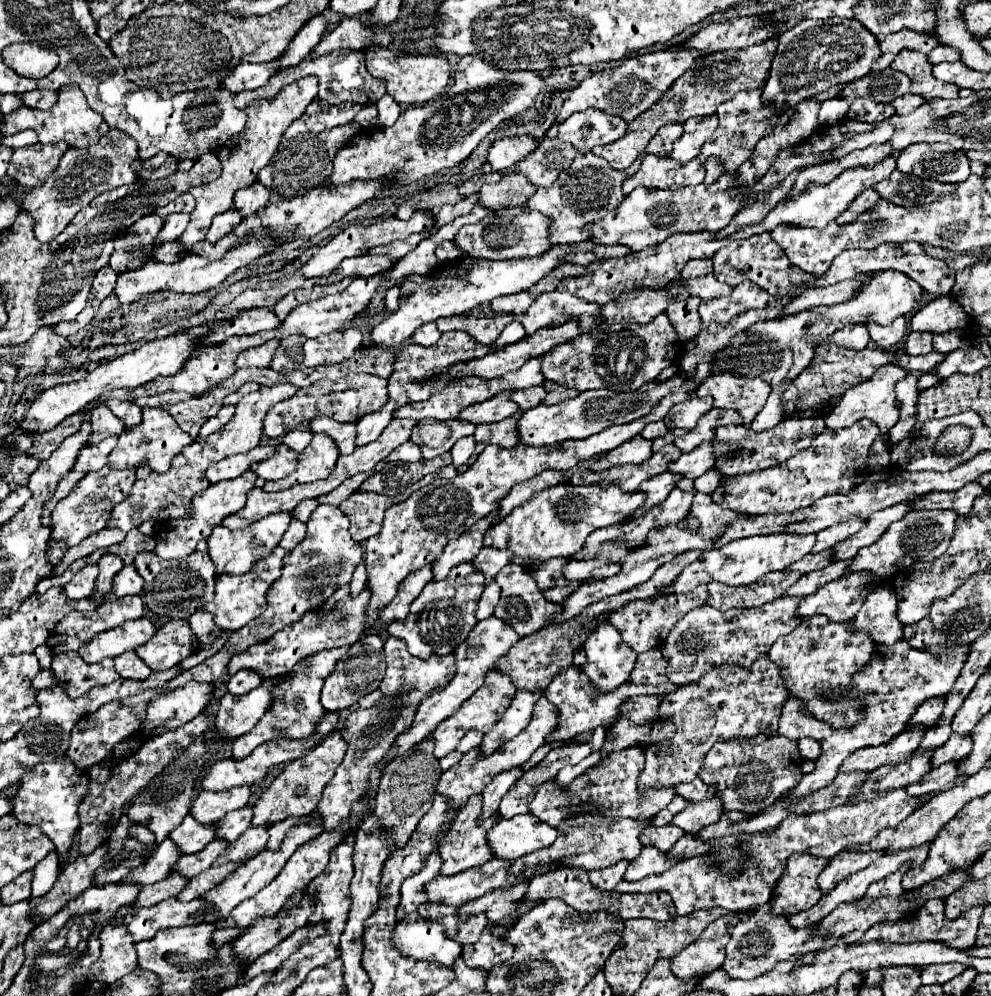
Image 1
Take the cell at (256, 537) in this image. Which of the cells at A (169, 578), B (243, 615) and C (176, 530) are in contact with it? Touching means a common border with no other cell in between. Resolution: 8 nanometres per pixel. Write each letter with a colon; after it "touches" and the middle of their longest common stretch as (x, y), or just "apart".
A: touches (212, 562)
B: touches (251, 568)
C: touches (212, 530)

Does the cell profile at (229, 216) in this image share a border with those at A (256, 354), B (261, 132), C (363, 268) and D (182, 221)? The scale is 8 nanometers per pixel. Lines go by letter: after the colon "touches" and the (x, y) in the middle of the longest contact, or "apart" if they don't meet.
A: apart
B: touches (212, 219)
C: apart
D: apart

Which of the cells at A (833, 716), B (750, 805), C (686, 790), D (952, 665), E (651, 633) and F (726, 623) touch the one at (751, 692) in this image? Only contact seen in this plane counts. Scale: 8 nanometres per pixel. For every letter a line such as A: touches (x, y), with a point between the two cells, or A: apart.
A: touches (779, 673)
B: touches (729, 740)
C: touches (686, 781)
D: touches (780, 713)
E: apart
F: touches (719, 667)

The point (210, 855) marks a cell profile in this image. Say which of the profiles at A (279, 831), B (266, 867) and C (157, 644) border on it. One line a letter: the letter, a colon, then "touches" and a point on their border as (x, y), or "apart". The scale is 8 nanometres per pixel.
A: apart
B: apart
C: apart

